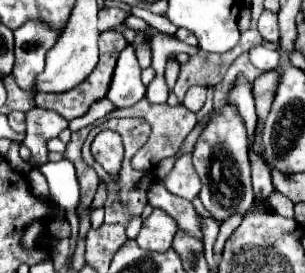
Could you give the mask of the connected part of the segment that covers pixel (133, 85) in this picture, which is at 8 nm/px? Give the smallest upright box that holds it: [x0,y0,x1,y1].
[106,46,146,108]

